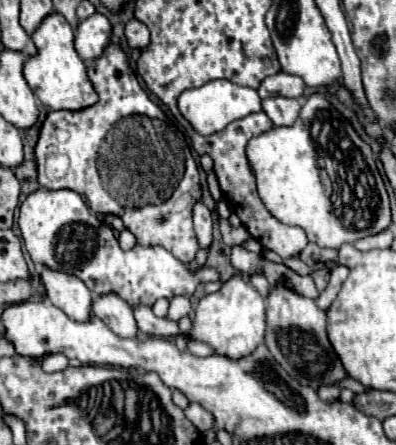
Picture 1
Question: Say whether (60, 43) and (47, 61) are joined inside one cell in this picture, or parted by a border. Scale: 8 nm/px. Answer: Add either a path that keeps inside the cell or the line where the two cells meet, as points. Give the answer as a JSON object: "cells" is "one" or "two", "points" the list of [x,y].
{"cells":"one","points":[[55,52]]}

